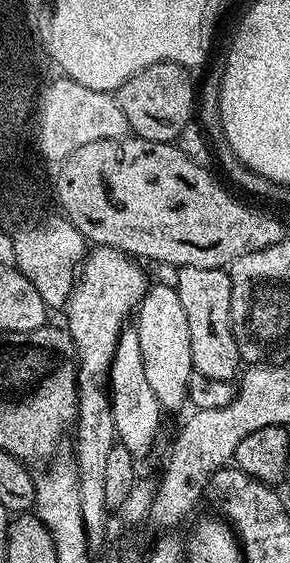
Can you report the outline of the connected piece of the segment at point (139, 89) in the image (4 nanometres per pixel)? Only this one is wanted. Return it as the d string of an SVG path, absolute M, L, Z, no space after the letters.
M169 62L154 64L130 76L113 96L121 106L121 114L125 114L128 129L141 140L162 144L178 141L178 136L188 131L197 107L197 84L191 76L188 69Z

